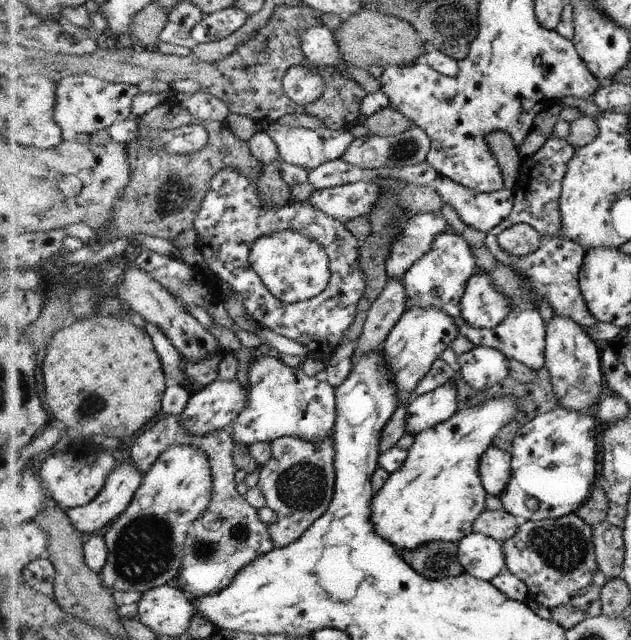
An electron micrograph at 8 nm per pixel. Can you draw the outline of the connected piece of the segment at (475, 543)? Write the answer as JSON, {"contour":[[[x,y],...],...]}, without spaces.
{"contour":[[[472,532],[457,543],[458,562],[464,573],[490,581],[506,566],[503,543],[482,533]]]}

